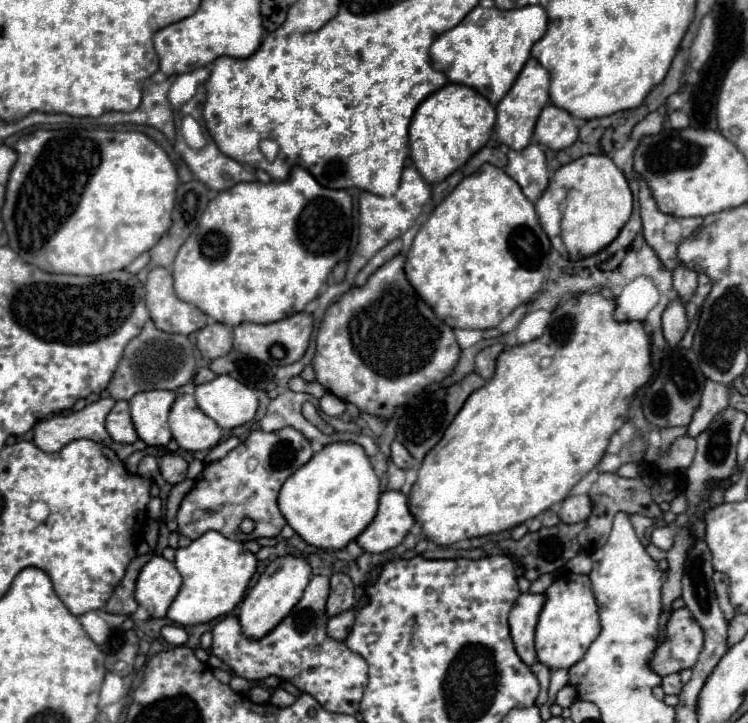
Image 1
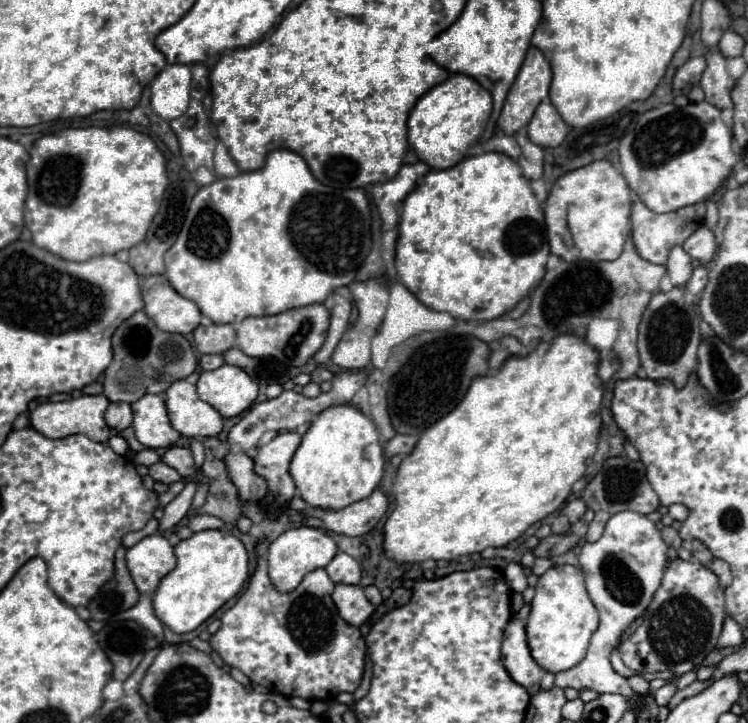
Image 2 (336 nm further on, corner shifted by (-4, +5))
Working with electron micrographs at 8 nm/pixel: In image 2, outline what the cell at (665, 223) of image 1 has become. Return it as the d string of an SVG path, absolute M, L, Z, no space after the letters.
M635 201L635 203L633 203L633 211L631 211L631 223L633 223L633 243L635 243L637 251L639 251L639 255L641 255L643 259L651 261L651 263L665 265L669 251L671 251L673 247L677 247L677 245L683 245L685 239L687 239L699 225L703 225L705 211L707 211L707 205L705 205L705 203L697 203L697 205L681 207L681 209L671 211L671 213L657 215L657 213L653 213L651 209L647 209L645 203Z

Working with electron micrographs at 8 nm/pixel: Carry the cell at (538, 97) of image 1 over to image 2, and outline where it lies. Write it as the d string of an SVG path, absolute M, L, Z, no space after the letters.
M529 47L523 67L507 95L497 125L503 133L513 135L521 127L527 127L541 99L549 95L551 65L537 47Z

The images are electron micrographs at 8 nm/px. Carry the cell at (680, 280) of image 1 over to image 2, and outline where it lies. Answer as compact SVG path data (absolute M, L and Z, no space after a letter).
M701 225L685 243L683 243L683 249L689 253L691 259L699 261L701 265L707 265L711 259L713 259L713 253L715 253L715 237L713 233Z

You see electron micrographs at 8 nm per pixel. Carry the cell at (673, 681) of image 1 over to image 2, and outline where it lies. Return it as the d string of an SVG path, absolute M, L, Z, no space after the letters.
M669 681L669 683L665 683L661 689L655 691L653 699L657 701L657 705L667 705L667 701L669 701L675 693L677 693L677 685L675 685L673 681Z

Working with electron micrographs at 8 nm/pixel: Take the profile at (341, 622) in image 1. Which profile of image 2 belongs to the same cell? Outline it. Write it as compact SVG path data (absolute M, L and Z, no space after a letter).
M335 585L333 601L337 605L341 619L355 627L367 621L375 611L375 605L365 597L359 585Z

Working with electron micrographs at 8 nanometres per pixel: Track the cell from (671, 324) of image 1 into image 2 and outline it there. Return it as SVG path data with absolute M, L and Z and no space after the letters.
M673 247L669 253L669 261L667 261L667 273L669 279L675 287L685 287L685 283L689 281L689 275L693 273L693 265L691 265L691 257L681 249L681 247Z

